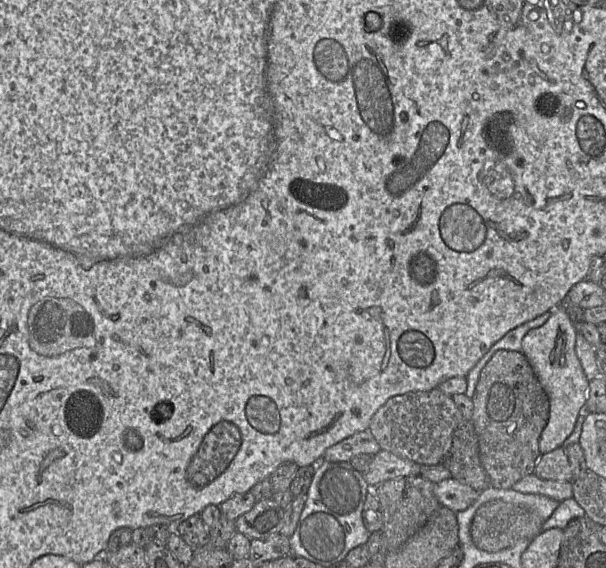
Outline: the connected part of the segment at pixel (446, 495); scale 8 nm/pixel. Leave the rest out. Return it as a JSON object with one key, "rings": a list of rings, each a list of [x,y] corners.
{"rings":[[[453,478],[435,483],[434,493],[441,504],[453,512],[464,511],[478,498],[480,492]]]}

